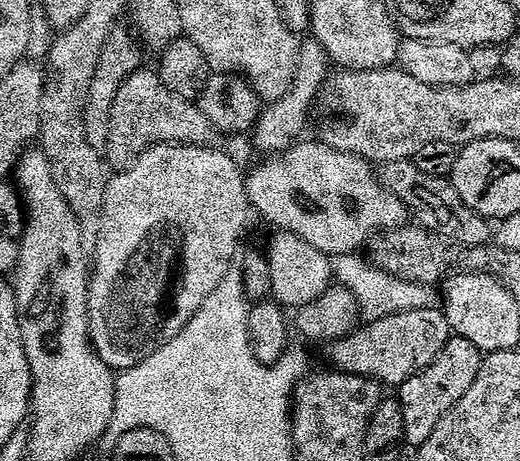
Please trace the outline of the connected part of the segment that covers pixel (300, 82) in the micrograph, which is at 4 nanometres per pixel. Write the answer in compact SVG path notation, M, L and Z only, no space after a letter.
M313 37L303 38L294 58L294 81L288 93L284 93L284 97L280 97L275 103L266 103L254 125L252 138L255 149L263 151L261 154L269 157L281 155L283 151L299 142L305 136L302 134L305 133L306 122L310 119L310 106L316 103L316 98L321 94L331 74L332 60L324 45L320 45L320 41Z

